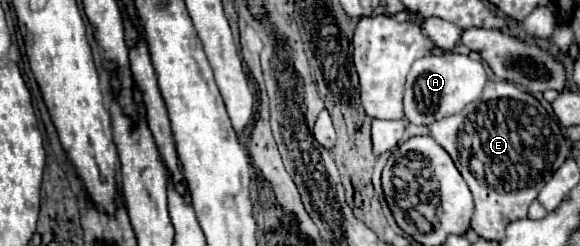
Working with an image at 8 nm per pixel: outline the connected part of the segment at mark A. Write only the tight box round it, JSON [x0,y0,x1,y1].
[405,55,487,125]

